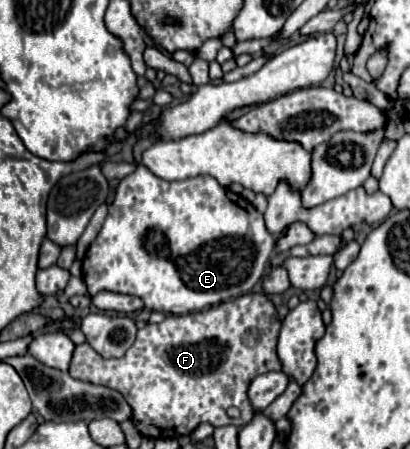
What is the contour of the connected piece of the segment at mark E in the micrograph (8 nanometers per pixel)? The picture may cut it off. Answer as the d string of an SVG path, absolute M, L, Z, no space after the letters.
M137 165L131 175L121 179L101 233L83 257L83 279L91 297L99 291L127 293L141 297L149 311L187 315L249 293L269 267L273 247L275 237L267 233L263 215L241 195L223 189L213 177L165 181Z

